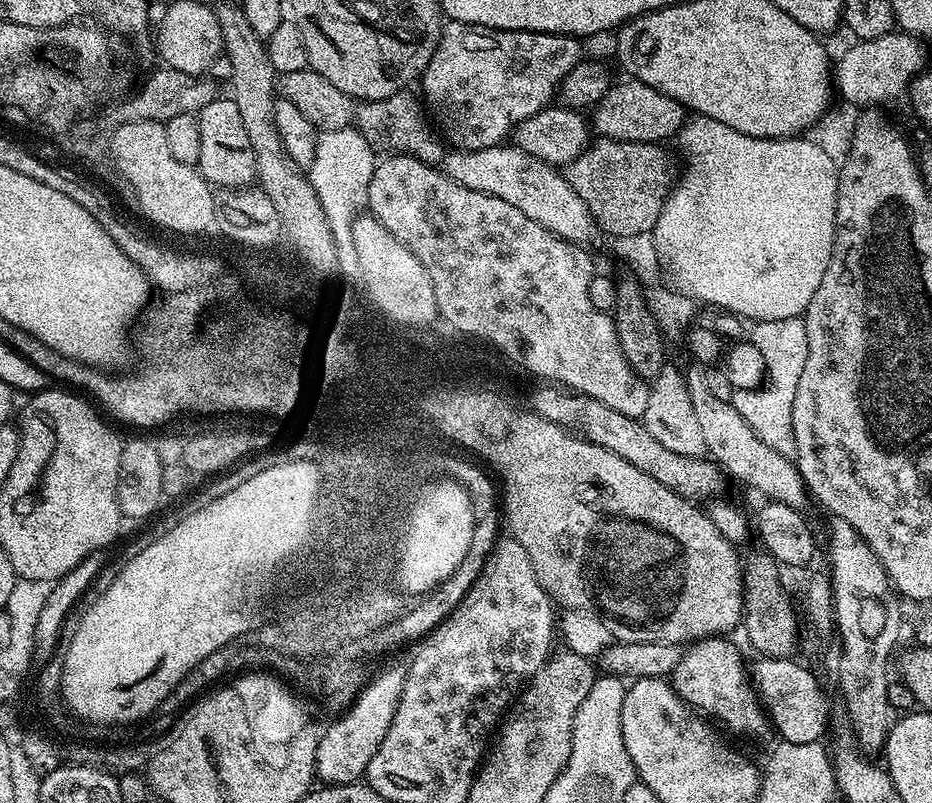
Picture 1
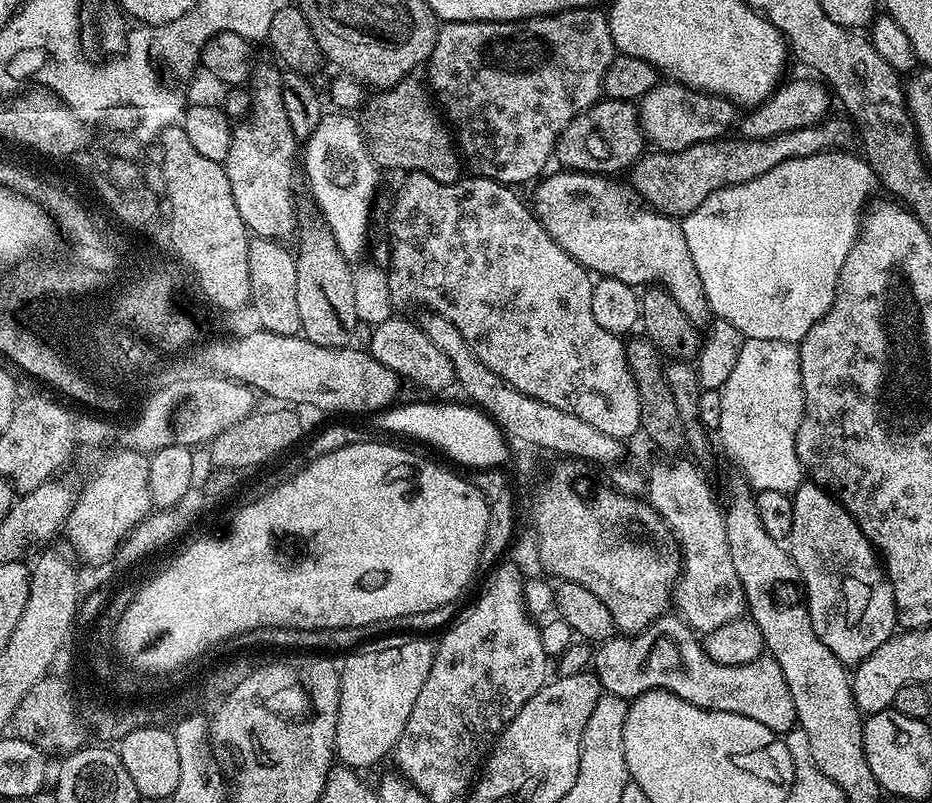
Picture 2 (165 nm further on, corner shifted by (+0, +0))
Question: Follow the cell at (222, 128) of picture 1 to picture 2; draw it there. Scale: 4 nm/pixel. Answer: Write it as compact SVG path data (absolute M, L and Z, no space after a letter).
M268 60L252 65L252 109L247 118L233 127L230 152L222 163L230 194L234 194L234 206L238 206L245 228L253 237L284 242L298 228L296 196L292 193L292 179L296 172L298 176L298 141L294 130L290 130L282 103L281 65Z

